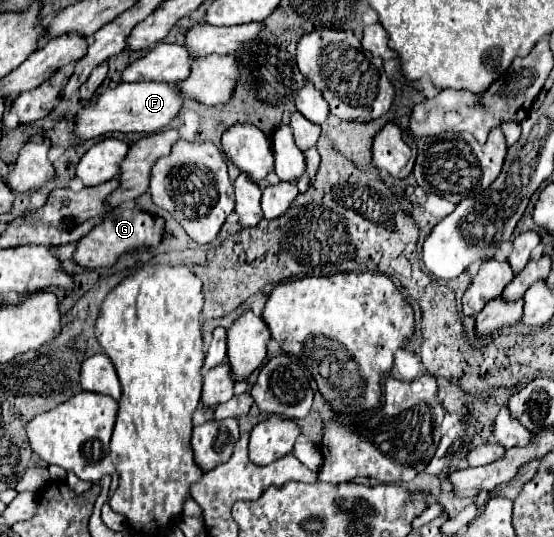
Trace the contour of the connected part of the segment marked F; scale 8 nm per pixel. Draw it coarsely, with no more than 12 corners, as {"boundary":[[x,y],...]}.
{"boundary":[[119,83],[75,115],[77,145],[157,133],[181,111],[173,83]]}

